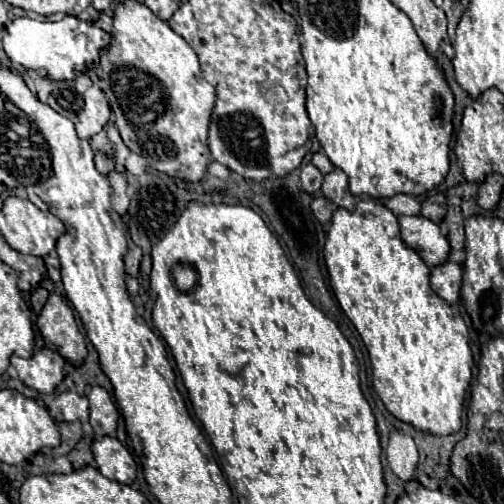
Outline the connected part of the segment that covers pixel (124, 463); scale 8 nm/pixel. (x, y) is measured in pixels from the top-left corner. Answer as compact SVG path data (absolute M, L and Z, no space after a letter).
M100 437L92 441L92 453L98 463L98 471L118 483L130 485L136 477L136 461L128 449L116 437Z

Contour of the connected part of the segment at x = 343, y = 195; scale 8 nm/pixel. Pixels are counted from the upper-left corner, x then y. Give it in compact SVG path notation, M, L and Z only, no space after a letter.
M334 169L332 173L328 173L324 177L324 185L322 185L322 193L324 197L328 197L332 203L336 203L338 207L344 207L348 211L354 209L356 201L354 201L354 195L350 193L348 189L348 177L344 171L340 169Z

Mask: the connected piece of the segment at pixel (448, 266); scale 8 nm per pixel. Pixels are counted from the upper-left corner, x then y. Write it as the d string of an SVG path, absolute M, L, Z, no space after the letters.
M452 261L434 267L430 273L430 287L444 301L456 303L462 287L462 267Z

